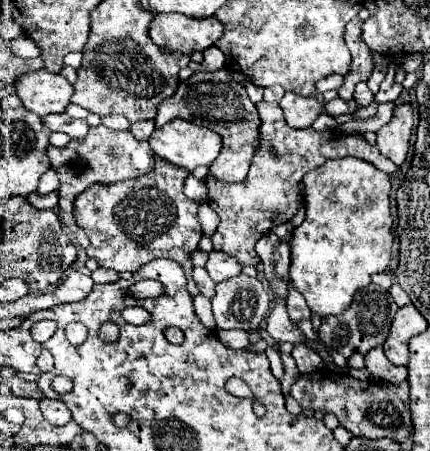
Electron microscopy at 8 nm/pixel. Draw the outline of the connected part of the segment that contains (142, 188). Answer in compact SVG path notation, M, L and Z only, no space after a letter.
M155 155L155 167L143 177L133 181L119 181L111 185L91 185L87 191L75 197L75 219L77 225L89 235L91 247L87 257L95 259L99 267L109 267L115 271L137 271L141 265L157 257L167 257L177 261L187 277L187 291L197 295L197 285L191 277L193 263L191 253L197 249L203 237L197 219L199 203L183 195L187 169L175 167L165 159Z

